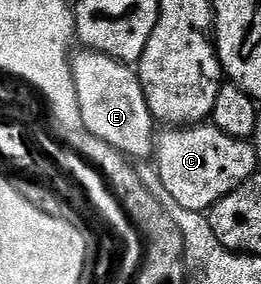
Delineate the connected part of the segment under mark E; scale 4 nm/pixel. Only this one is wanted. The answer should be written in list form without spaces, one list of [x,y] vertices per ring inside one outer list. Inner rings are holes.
[[[79,50],[74,53],[71,73],[77,102],[81,106],[83,127],[132,161],[150,161],[155,151],[157,121],[145,102],[136,69],[100,52]]]

